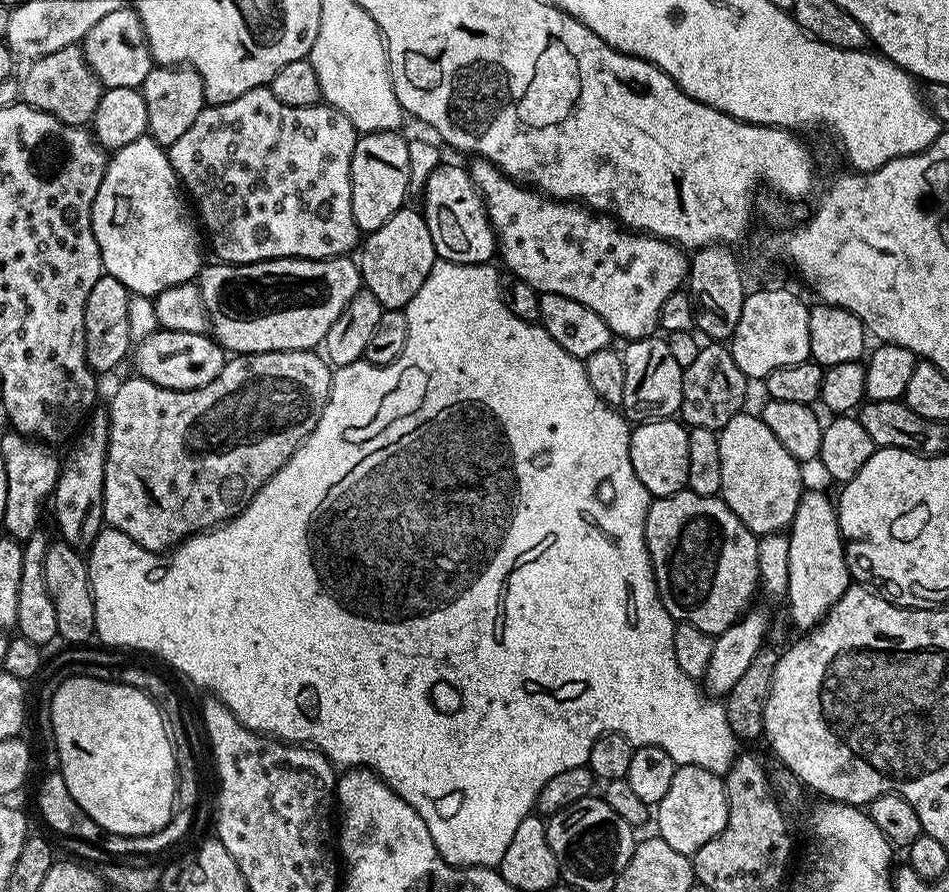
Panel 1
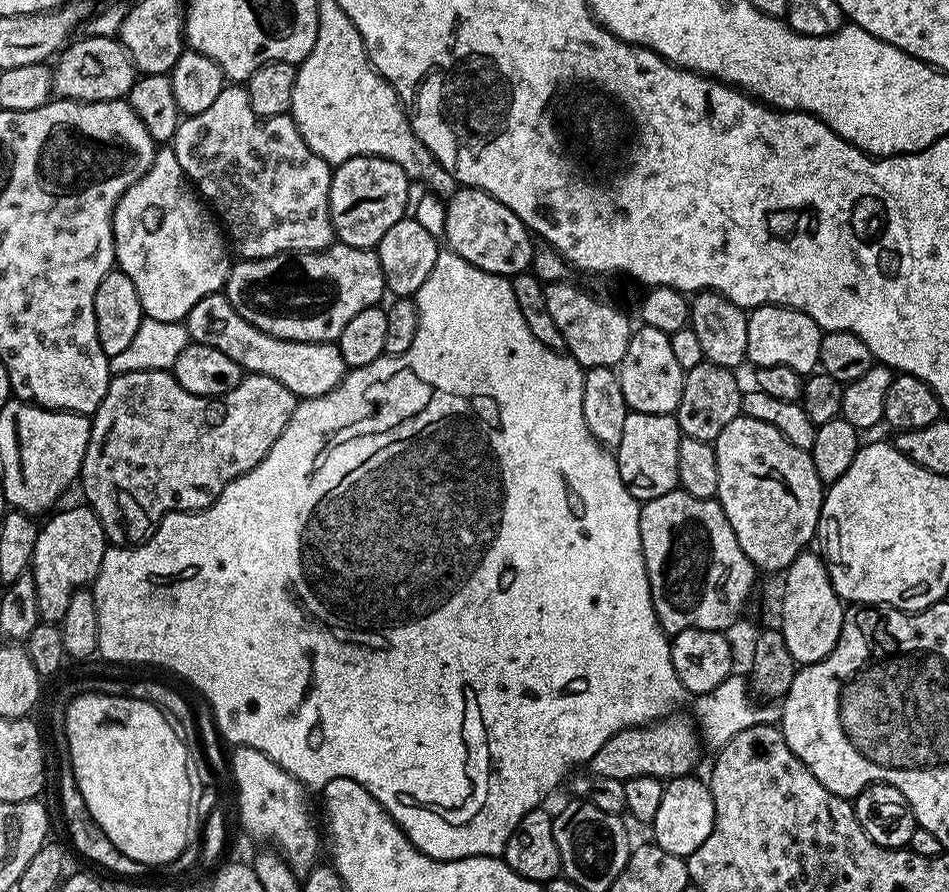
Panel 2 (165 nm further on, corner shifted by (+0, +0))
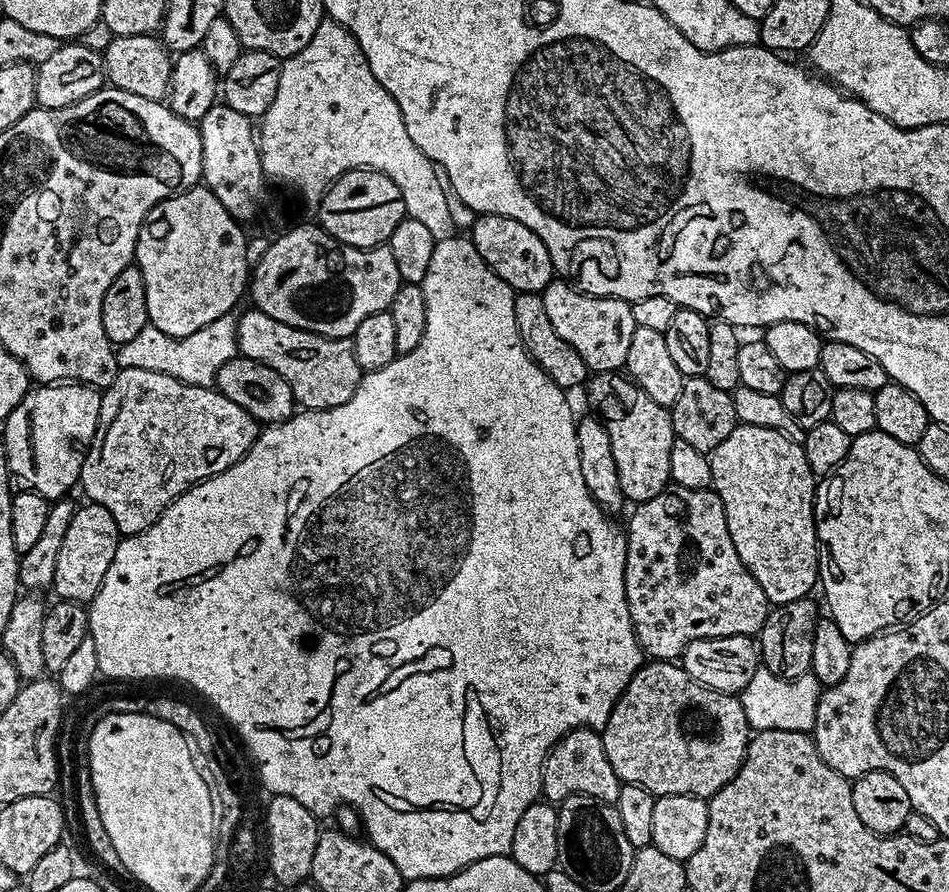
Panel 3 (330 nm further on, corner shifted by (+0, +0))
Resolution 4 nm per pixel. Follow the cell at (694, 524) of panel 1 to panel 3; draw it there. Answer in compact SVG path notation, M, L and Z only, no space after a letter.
M669 487L663 492L659 492L654 498L639 501L635 505L632 517L626 524L626 535L628 537L628 549L626 550L626 574L624 575L624 589L626 590L626 602L630 610L632 625L636 631L636 637L644 650L645 657L652 660L675 661L683 657L684 648L695 640L705 640L715 636L751 636L755 637L760 628L766 622L770 605L762 586L748 572L747 566L738 558L738 550L734 550L734 542L730 538L730 530L726 526L726 514L722 506L722 498L712 488L702 490L686 490L685 488Z

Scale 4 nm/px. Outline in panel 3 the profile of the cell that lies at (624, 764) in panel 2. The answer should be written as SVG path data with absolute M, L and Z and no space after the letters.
M652 660L641 664L634 678L630 678L602 735L606 758L610 758L610 766L614 766L621 784L642 786L655 797L682 794L711 798L738 774L748 749L750 729L739 695L702 686L679 663Z

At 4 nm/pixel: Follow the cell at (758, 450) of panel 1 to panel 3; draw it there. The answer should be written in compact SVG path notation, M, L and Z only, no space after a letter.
M737 423L736 428L730 430L730 435L723 442L718 442L718 446L710 453L708 461L712 471L712 488L718 494L718 498L722 498L722 506L726 514L726 526L730 530L730 538L734 542L734 550L738 550L738 558L742 558L742 562L747 566L748 572L758 582L758 586L762 586L769 605L775 606L805 599L811 593L808 591L812 587L814 589L817 587L820 558L816 538L816 518L818 512L815 507L812 509L812 503L816 500L816 484L818 484L818 480L817 477L812 475L810 466L806 462L803 443L786 438L778 430L770 430L766 426L750 426L749 424Z

